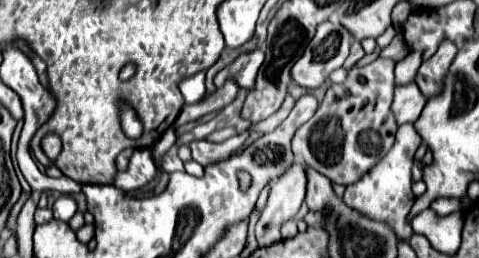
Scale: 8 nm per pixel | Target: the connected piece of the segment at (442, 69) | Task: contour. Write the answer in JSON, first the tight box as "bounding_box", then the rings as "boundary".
{"bounding_box":[414,40,458,98],"boundary":[[[444,40],[438,46],[436,54],[430,56],[430,60],[424,60],[422,66],[418,68],[414,82],[418,84],[418,88],[422,90],[422,94],[426,98],[430,98],[442,90],[442,80],[448,74],[448,68],[450,68],[456,52],[458,52],[456,44],[450,40]]]}

